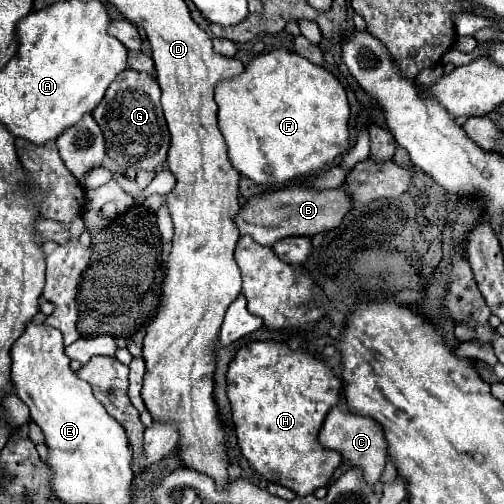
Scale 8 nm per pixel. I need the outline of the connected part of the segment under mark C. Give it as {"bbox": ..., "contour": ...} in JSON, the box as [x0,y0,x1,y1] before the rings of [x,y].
{"bbox":[320,402,388,482],"contour":[[[342,402],[328,412],[324,426],[320,430],[320,442],[322,442],[322,446],[326,446],[330,450],[338,450],[342,454],[342,458],[348,460],[352,466],[362,468],[364,478],[368,478],[370,482],[380,480],[386,458],[388,458],[388,444],[386,444],[382,426],[374,418],[358,416],[358,414],[346,410],[346,402]]]}

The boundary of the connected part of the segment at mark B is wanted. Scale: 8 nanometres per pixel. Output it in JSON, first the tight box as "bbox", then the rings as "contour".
{"bbox":[234,186,352,246],"contour":[[[290,186],[284,190],[274,190],[274,192],[250,198],[234,216],[234,224],[240,230],[240,236],[250,235],[259,244],[272,246],[282,238],[314,236],[318,232],[332,230],[342,222],[344,214],[350,208],[352,208],[352,202],[344,188],[320,192],[306,186]]]}

